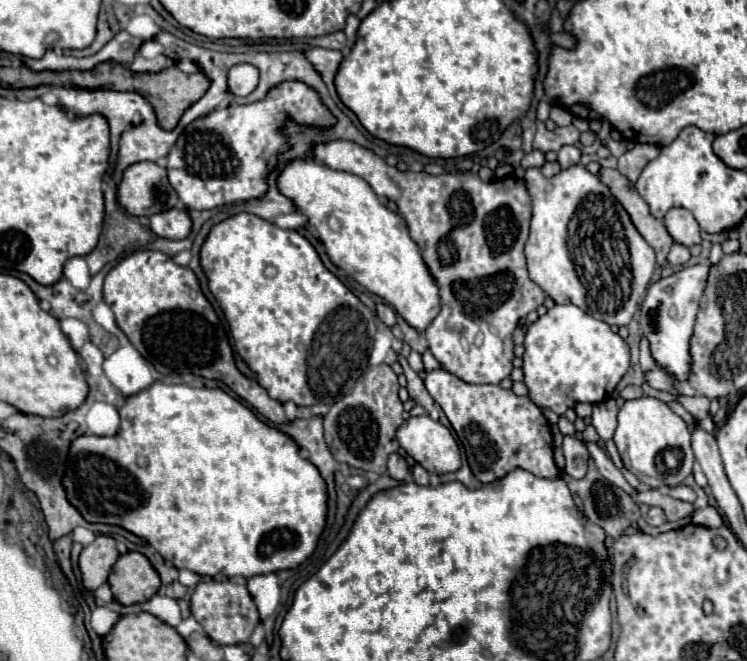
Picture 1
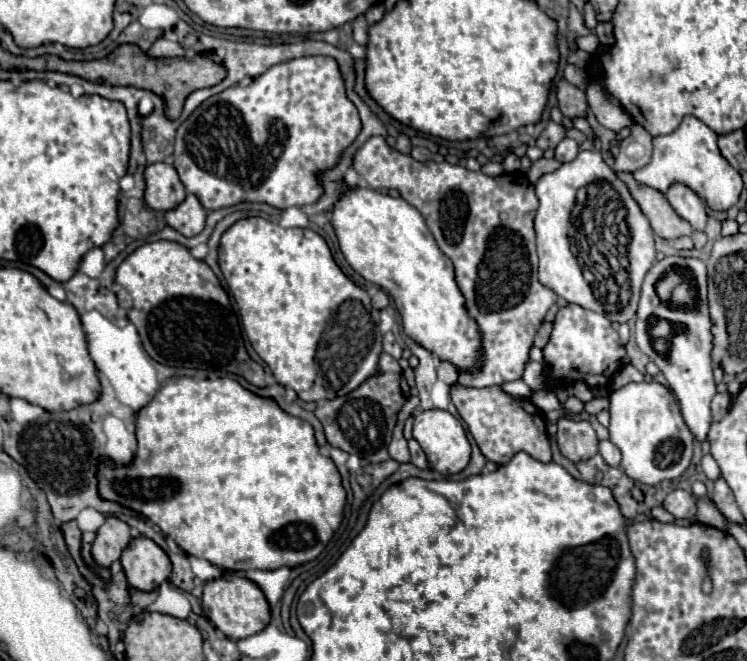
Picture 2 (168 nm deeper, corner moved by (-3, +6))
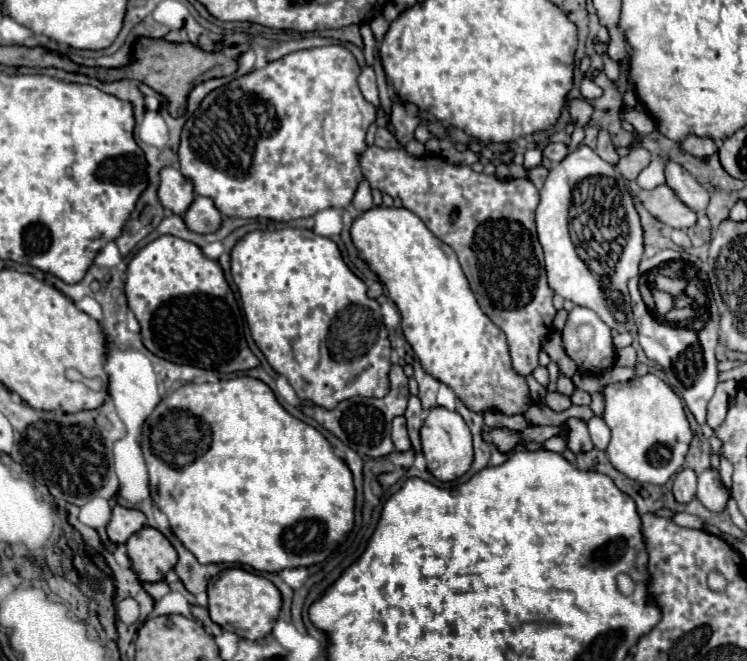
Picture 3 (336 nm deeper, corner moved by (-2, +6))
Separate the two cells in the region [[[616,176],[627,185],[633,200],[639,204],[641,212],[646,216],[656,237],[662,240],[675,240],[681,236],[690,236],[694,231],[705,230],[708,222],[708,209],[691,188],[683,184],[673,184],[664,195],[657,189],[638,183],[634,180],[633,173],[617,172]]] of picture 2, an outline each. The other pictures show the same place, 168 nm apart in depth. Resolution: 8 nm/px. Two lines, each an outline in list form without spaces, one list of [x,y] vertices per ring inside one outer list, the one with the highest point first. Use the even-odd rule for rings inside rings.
[[[617,172],[616,176],[627,185],[633,200],[639,204],[656,237],[662,240],[675,240],[681,236],[692,235],[693,227],[675,213],[666,195],[638,183],[634,180],[633,173]]]
[[[673,184],[666,198],[681,219],[689,222],[694,231],[704,231],[708,222],[708,209],[703,200],[683,184]]]

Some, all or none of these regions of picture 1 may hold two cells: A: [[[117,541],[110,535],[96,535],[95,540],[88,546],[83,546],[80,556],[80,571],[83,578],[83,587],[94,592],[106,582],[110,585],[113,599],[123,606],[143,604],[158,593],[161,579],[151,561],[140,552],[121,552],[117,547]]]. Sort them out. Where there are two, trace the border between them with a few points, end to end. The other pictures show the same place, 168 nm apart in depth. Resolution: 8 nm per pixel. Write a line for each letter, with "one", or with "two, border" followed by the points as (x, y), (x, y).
A: two, border (121, 552), (108, 574), (107, 581)

